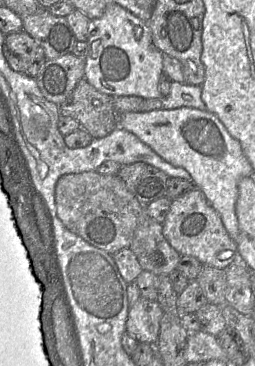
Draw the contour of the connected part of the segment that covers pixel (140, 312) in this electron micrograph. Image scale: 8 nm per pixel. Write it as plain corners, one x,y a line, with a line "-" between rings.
140,298
129,308
126,330
138,342
156,344
164,311
154,300

